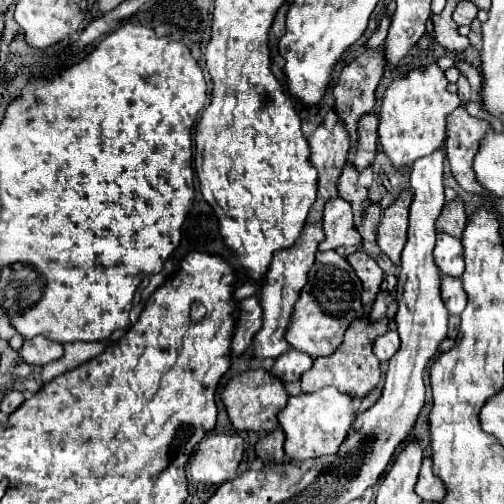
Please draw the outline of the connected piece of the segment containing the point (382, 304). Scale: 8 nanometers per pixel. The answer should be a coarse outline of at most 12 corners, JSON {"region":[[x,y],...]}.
{"region":[[381,292],[369,318],[373,322],[383,316],[391,320],[397,310],[395,296]]}

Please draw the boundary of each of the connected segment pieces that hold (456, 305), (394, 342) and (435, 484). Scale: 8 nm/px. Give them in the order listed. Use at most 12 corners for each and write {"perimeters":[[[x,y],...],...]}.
{"perimeters":[[[461,280],[441,282],[449,314],[461,314],[467,304]],[[395,330],[379,336],[373,352],[381,362],[387,362],[399,350]],[[431,458],[423,460],[415,492],[423,500],[439,502],[443,482],[433,474]]]}

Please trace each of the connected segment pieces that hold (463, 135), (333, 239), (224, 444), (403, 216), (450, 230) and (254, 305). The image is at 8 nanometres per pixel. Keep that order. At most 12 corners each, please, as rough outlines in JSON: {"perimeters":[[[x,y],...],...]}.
{"perimeters":[[[463,106],[447,118],[447,162],[457,184],[485,198],[473,172],[489,122]],[[341,198],[325,204],[319,250],[361,246],[351,206]],[[209,432],[195,450],[191,478],[223,484],[243,458],[239,434]],[[403,190],[381,216],[377,242],[399,268],[413,192]],[[461,198],[445,204],[437,232],[463,236],[467,226]],[[253,294],[239,302],[231,350],[245,352],[263,326],[263,308]]]}

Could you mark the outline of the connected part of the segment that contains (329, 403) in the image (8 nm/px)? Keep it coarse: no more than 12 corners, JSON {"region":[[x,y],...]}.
{"region":[[337,388],[279,412],[289,460],[333,456],[355,418]]}

